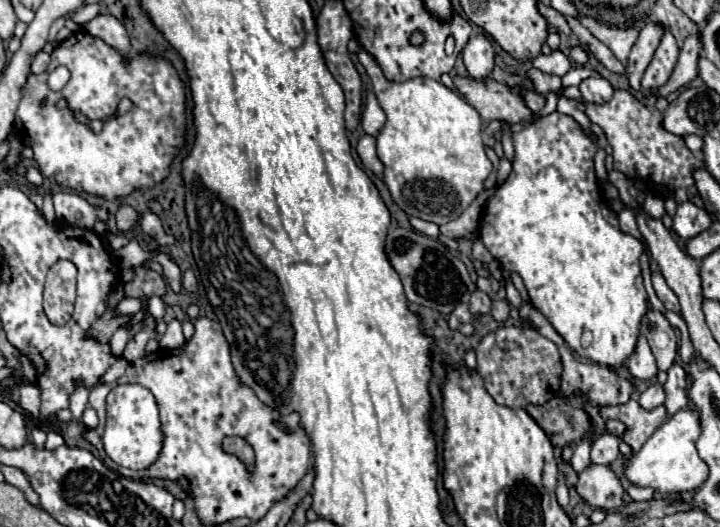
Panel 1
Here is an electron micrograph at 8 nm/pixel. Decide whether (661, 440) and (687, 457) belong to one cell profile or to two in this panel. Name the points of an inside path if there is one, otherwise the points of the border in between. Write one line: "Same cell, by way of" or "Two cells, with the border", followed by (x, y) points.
Same cell, by way of (674, 451)

